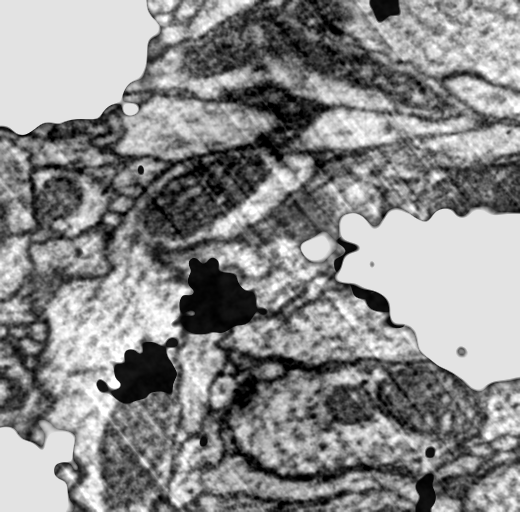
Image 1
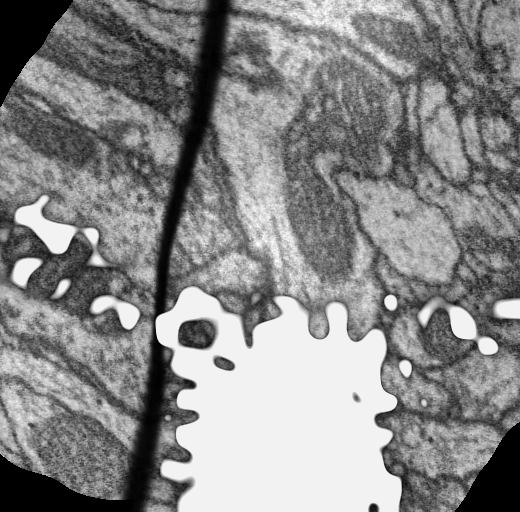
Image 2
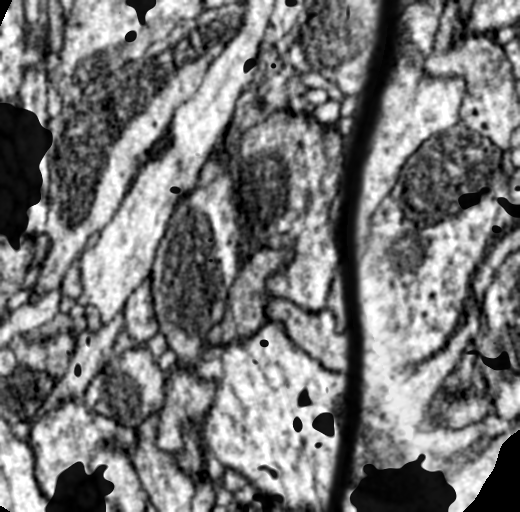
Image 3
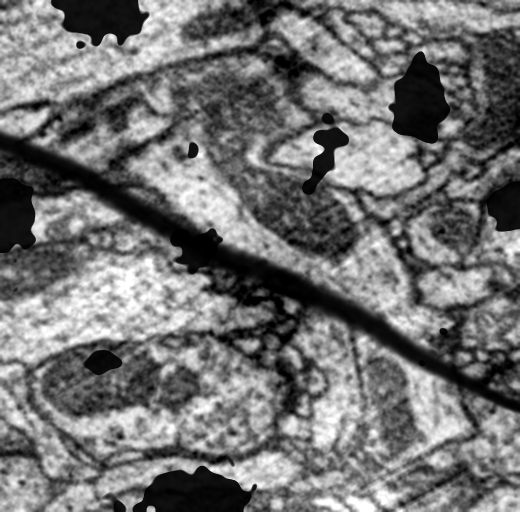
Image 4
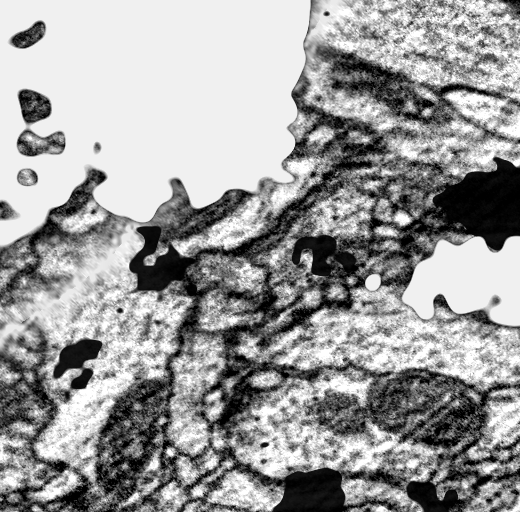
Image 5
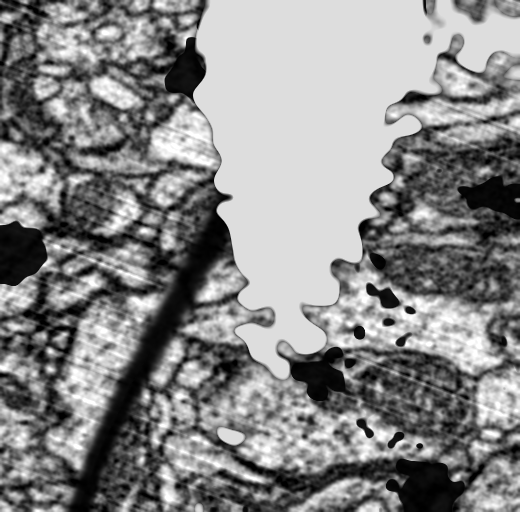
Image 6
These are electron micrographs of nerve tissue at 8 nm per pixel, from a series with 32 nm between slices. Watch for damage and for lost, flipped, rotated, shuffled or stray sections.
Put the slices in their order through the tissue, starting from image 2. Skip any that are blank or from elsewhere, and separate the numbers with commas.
2, 4, 5, 1, 3, 6

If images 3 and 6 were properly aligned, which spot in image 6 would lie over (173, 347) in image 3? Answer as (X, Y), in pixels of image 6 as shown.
(159, 232)

